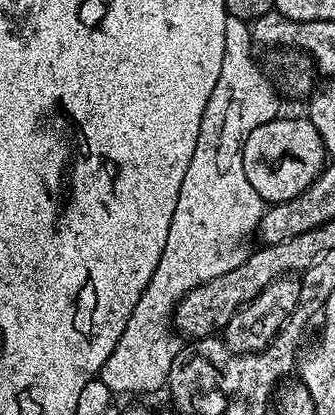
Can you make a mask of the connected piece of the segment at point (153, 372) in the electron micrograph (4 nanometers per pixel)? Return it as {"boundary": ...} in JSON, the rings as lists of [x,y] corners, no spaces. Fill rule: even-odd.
{"boundary":[[[228,16],[225,20],[225,58],[221,60],[221,76],[217,76],[217,88],[213,88],[213,96],[209,96],[205,116],[201,116],[197,148],[193,148],[189,172],[185,172],[185,180],[181,180],[181,192],[177,196],[177,208],[173,208],[173,224],[169,224],[169,240],[165,242],[165,252],[161,254],[161,260],[145,292],[141,292],[141,300],[137,300],[137,308],[133,308],[133,316],[129,316],[129,324],[125,324],[125,332],[121,332],[121,340],[113,356],[109,356],[109,360],[105,360],[105,364],[99,369],[98,381],[105,383],[117,396],[147,394],[150,390],[162,391],[166,387],[169,368],[173,368],[173,360],[181,345],[180,335],[173,332],[175,306],[200,283],[213,280],[246,260],[249,253],[247,237],[254,235],[259,229],[259,219],[265,203],[261,196],[257,196],[257,188],[253,188],[253,184],[245,180],[243,145],[253,128],[280,117],[281,110],[280,95],[272,79],[268,75],[267,79],[259,71],[251,50],[253,51],[253,43],[250,25],[240,18]]]}

